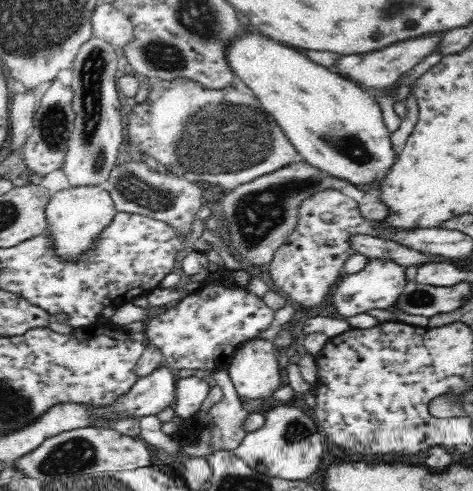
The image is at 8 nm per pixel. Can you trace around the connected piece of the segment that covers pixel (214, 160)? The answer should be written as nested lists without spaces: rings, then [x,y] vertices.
[[[174,78],[172,82],[167,80],[155,80],[151,82],[150,92],[147,99],[138,103],[130,112],[130,120],[128,120],[128,138],[130,140],[129,146],[126,148],[129,151],[129,157],[132,162],[143,162],[145,156],[152,156],[154,160],[157,160],[158,164],[162,169],[168,170],[175,175],[180,175],[184,179],[188,179],[190,182],[198,183],[200,185],[218,185],[219,187],[234,190],[240,184],[244,184],[258,178],[259,176],[264,176],[265,174],[270,174],[279,168],[284,168],[292,162],[298,160],[298,152],[295,146],[291,143],[289,138],[283,133],[283,130],[279,127],[275,118],[267,111],[262,108],[260,101],[256,96],[248,96],[236,88],[223,88],[220,90],[212,90],[204,88],[201,84],[194,82],[193,80],[188,80],[187,78]]]

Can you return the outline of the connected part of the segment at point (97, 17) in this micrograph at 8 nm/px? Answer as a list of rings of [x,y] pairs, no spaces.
[[[99,1],[91,16],[92,36],[104,39],[115,49],[124,48],[133,37],[130,19],[113,3]]]

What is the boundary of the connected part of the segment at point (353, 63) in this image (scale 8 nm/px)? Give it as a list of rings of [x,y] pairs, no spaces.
[[[440,32],[438,34],[416,36],[416,38],[408,38],[408,40],[402,40],[402,42],[394,42],[391,46],[372,53],[342,55],[331,68],[368,92],[372,90],[384,90],[397,84],[398,78],[402,74],[406,74],[408,70],[412,70],[426,56],[434,53],[438,46],[440,46],[441,36],[442,33]]]

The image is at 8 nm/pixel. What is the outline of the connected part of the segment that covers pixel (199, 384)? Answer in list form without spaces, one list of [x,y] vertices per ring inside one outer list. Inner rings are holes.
[[[190,376],[178,378],[176,382],[177,397],[173,406],[175,414],[186,419],[197,412],[208,397],[211,387],[208,379]]]

